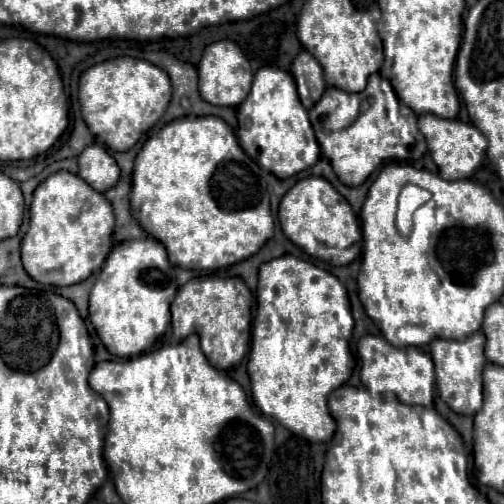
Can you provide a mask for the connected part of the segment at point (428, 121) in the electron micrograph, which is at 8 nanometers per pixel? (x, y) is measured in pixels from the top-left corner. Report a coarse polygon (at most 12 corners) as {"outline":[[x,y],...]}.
{"outline":[[421,115],[419,129],[447,181],[471,179],[485,135],[471,123]]}

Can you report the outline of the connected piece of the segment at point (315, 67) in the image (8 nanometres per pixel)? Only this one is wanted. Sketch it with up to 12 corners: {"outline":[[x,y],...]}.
{"outline":[[301,51],[291,65],[301,103],[311,109],[327,87],[321,65]]}

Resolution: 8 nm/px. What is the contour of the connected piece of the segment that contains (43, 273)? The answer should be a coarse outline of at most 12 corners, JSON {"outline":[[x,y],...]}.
{"outline":[[79,175],[33,195],[21,261],[69,287],[111,251],[115,215]]}

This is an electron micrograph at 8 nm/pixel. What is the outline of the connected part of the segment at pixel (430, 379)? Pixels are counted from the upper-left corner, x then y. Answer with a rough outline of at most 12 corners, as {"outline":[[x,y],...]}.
{"outline":[[379,335],[357,343],[361,383],[405,405],[433,405],[427,351]]}

